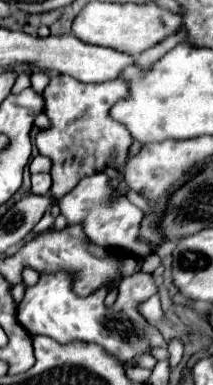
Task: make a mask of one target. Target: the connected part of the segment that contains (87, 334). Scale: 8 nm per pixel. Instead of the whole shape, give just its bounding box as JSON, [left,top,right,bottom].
[17,271,163,365]

